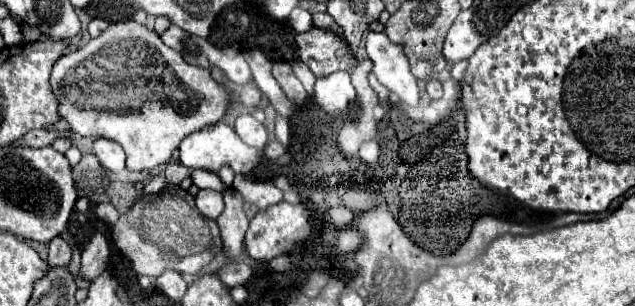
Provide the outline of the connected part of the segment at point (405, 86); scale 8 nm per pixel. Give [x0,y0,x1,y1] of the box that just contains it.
[367,34,417,106]

